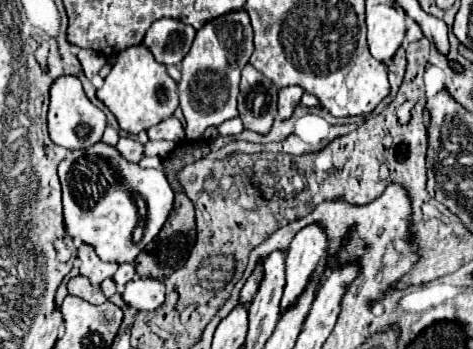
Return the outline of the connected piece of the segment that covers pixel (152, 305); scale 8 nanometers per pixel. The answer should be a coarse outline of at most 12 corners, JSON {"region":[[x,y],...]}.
{"region":[[133,278],[123,292],[127,306],[155,310],[165,300],[161,280]]}

